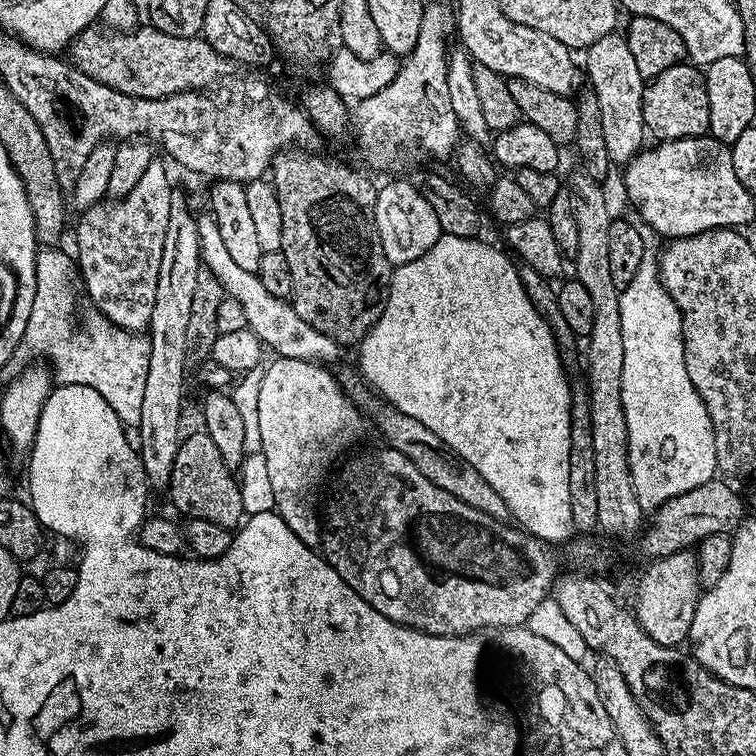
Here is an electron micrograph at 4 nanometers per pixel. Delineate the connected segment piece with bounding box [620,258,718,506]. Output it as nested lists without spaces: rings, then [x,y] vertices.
[[[645,258],[634,274],[634,282],[620,293],[620,313],[622,314],[622,346],[624,347],[624,381],[622,382],[622,406],[629,414],[648,412],[648,464],[656,468],[660,484],[646,492],[646,500],[652,506],[665,504],[670,498],[694,490],[717,475],[716,455],[714,454],[714,430],[710,414],[702,398],[686,374],[684,361],[684,337],[678,306],[670,298],[658,275],[655,259]]]

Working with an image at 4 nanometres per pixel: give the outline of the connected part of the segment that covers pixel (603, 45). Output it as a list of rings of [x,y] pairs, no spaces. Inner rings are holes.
[[[619,31],[598,38],[586,49],[585,60],[586,80],[591,91],[598,98],[598,106],[602,110],[602,135],[606,138],[606,150],[609,161],[613,165],[627,165],[628,161],[641,151],[645,143],[646,129],[642,118],[642,98],[646,81],[638,74],[638,65],[634,63],[634,54],[630,54],[627,39]]]

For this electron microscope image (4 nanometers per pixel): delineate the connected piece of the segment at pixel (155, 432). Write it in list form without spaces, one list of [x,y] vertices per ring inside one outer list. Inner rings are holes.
[[[173,189],[170,214],[162,248],[162,259],[156,285],[152,318],[146,329],[150,342],[150,363],[146,372],[145,395],[142,398],[141,421],[136,429],[138,451],[149,485],[165,489],[173,474],[175,455],[182,439],[180,418],[184,398],[184,378],[188,365],[186,358],[186,331],[191,311],[191,298],[202,271],[200,258],[200,230],[197,217],[188,208],[180,189]]]

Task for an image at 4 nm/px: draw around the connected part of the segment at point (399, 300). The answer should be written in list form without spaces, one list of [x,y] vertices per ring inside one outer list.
[[[441,234],[438,242],[434,242],[434,246],[430,246],[430,250],[426,250],[426,254],[414,258],[414,262],[406,262],[399,265],[392,273],[392,280],[388,284],[388,294],[384,298],[384,306],[380,309],[380,317],[376,319],[376,325],[364,335],[364,339],[358,345],[358,351],[360,351],[360,368],[358,367],[358,372],[387,403],[392,404],[399,412],[406,414],[410,418],[418,418],[418,422],[422,422],[422,426],[434,430],[434,434],[438,434],[438,438],[442,438],[442,442],[446,442],[449,450],[455,452],[457,456],[460,456],[466,462],[470,462],[470,466],[474,466],[474,470],[478,470],[478,474],[482,474],[482,478],[486,478],[486,482],[490,482],[490,486],[494,486],[494,490],[498,490],[498,494],[502,494],[502,502],[506,502],[511,519],[519,527],[529,532],[531,536],[536,536],[545,542],[564,540],[572,528],[572,507],[570,506],[570,410],[572,409],[572,393],[570,391],[570,380],[564,377],[566,364],[560,358],[560,349],[556,346],[556,339],[552,333],[552,328],[544,321],[544,317],[541,316],[537,308],[530,302],[530,298],[520,281],[520,269],[515,263],[512,265],[513,257],[507,251],[504,252],[499,252],[492,244],[483,244],[480,238]]]

